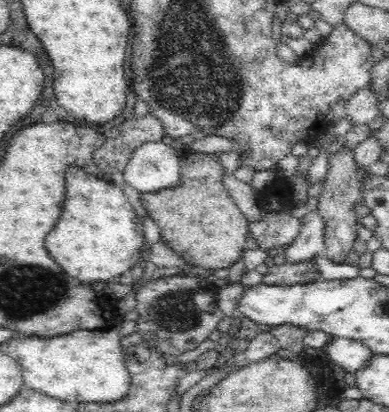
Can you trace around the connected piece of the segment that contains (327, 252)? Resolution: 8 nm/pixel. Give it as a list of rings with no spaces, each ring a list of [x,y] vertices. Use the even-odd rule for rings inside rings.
[[[343,146],[335,153],[329,153],[328,169],[326,177],[321,184],[317,213],[325,222],[324,244],[322,253],[326,259],[333,263],[344,263],[346,255],[353,251],[353,245],[357,241],[357,231],[359,228],[359,218],[356,217],[355,207],[363,203],[363,191],[368,177],[368,170],[364,170],[356,160],[354,160],[354,150]]]

